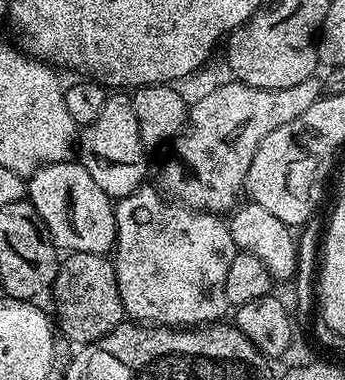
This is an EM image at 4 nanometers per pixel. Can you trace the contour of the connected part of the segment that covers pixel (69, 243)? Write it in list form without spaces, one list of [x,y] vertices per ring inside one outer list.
[[[81,161],[57,162],[41,166],[36,173],[28,178],[28,200],[36,208],[40,220],[50,233],[50,239],[59,251],[79,254],[109,255],[116,242],[115,203],[88,176],[88,168],[84,168]]]

